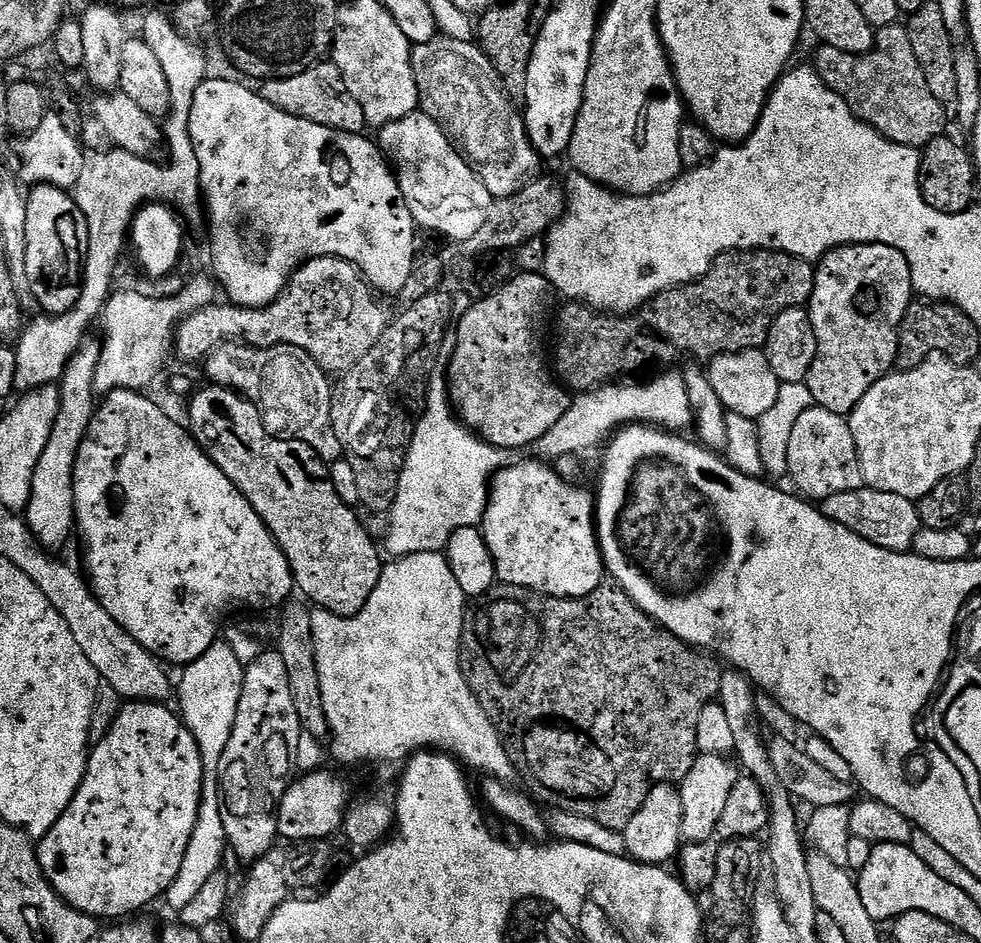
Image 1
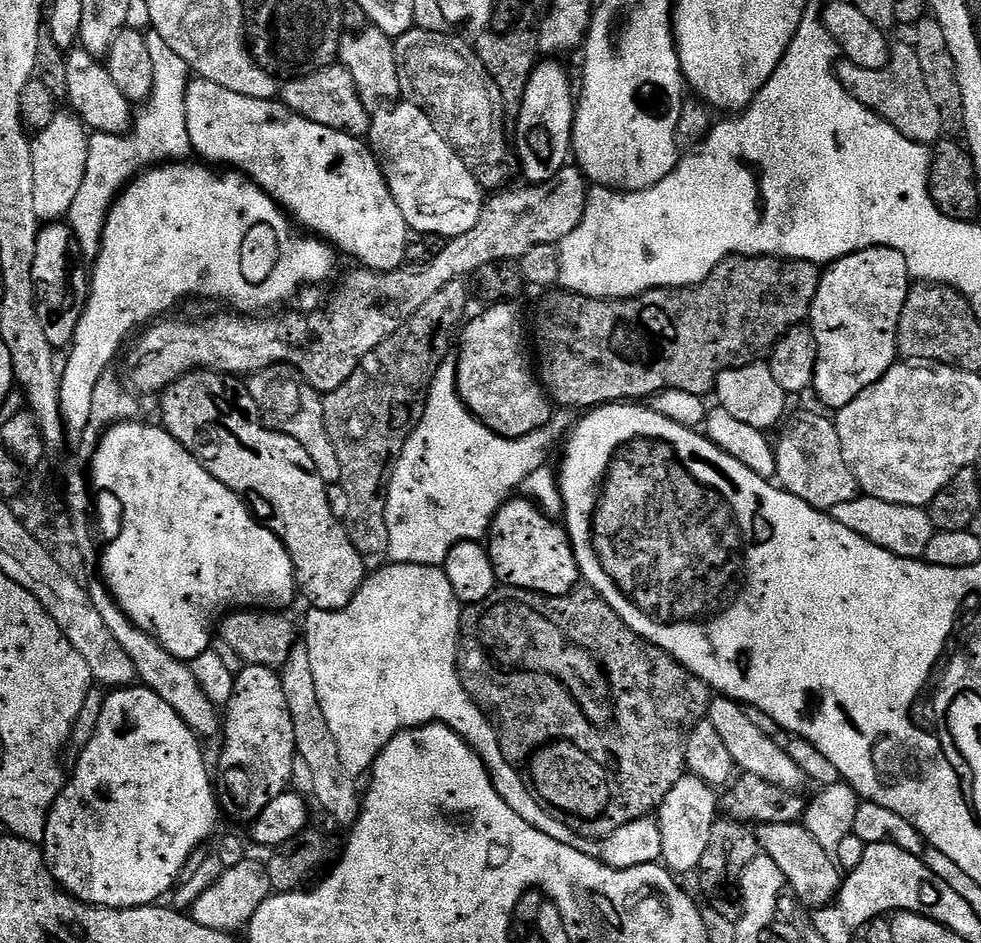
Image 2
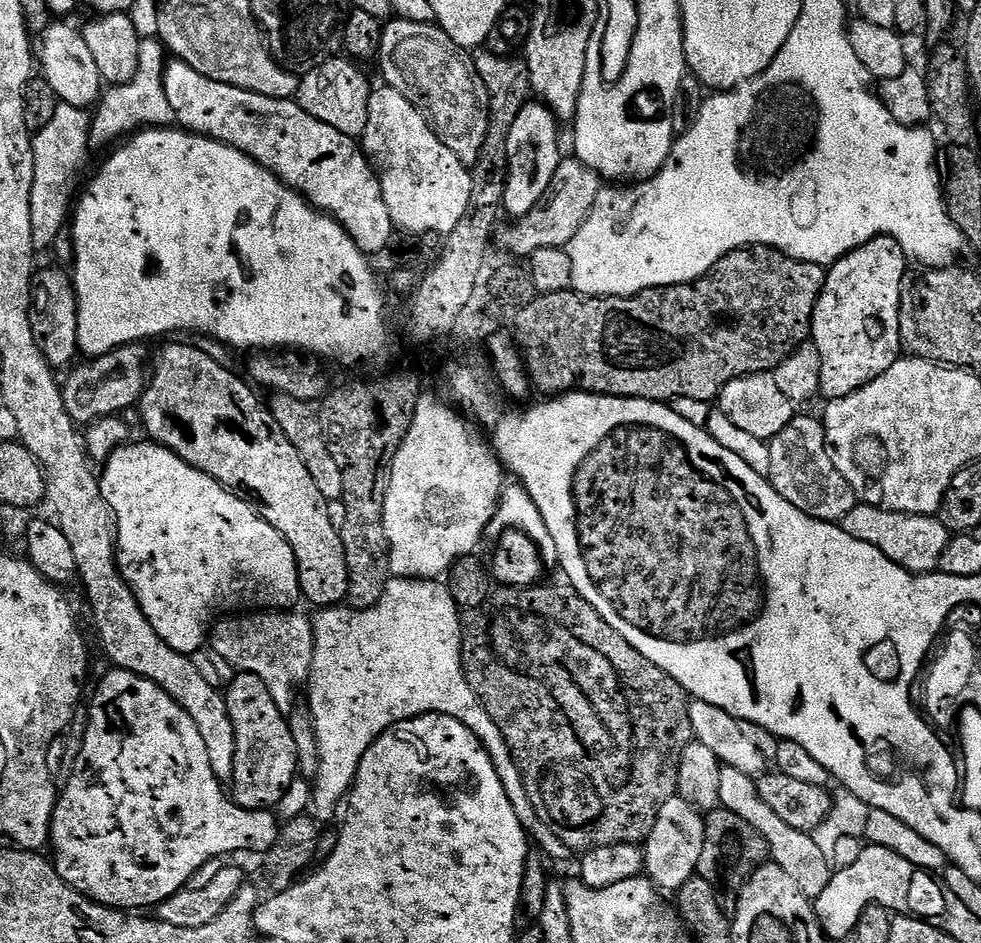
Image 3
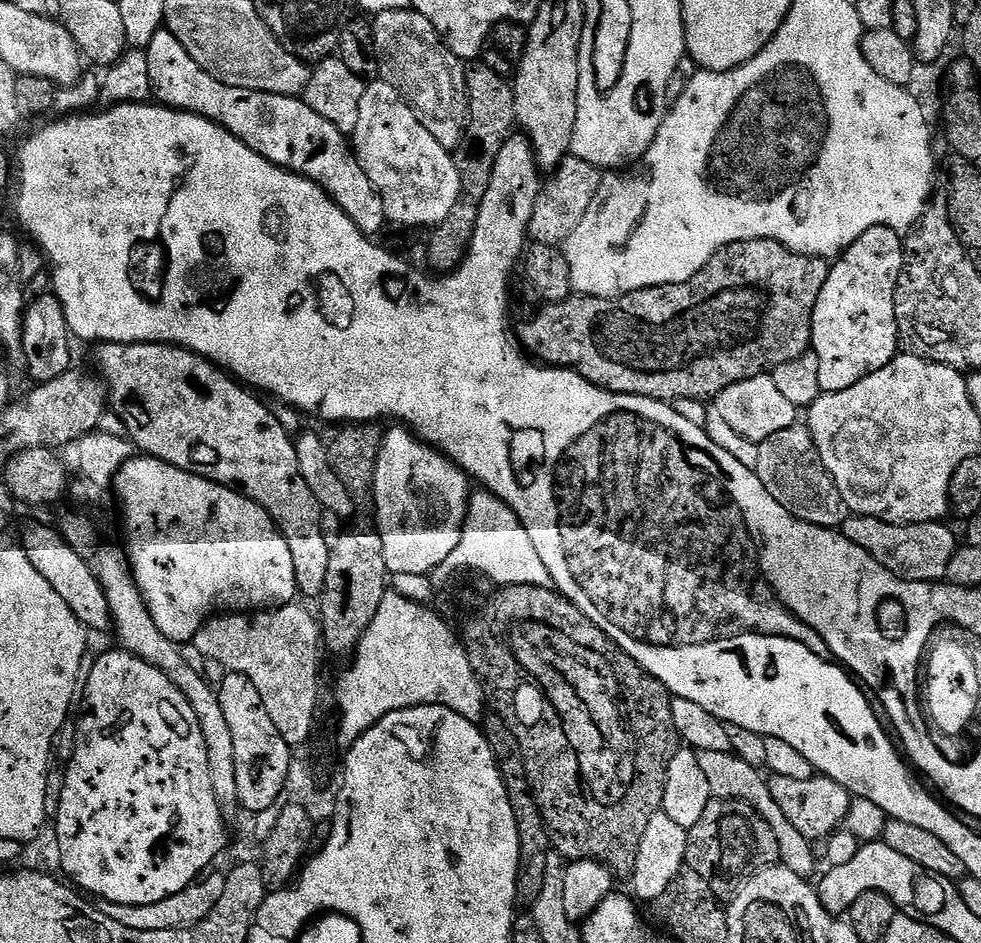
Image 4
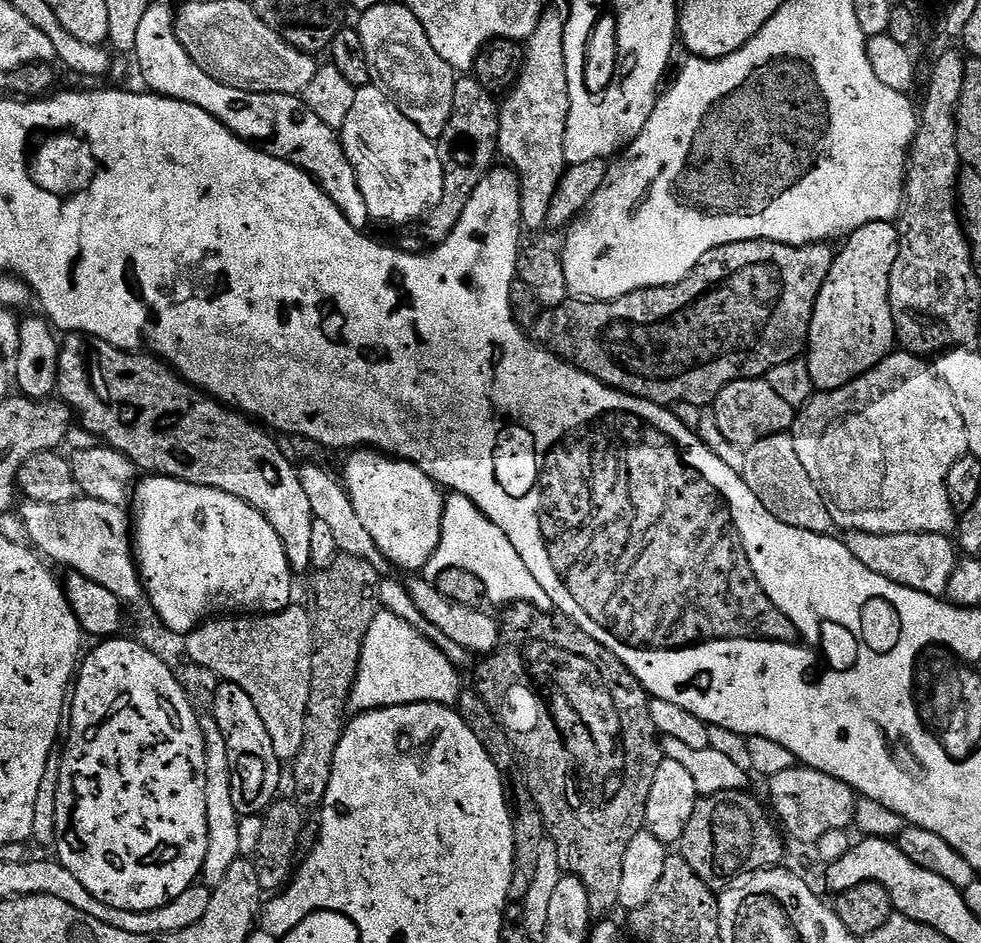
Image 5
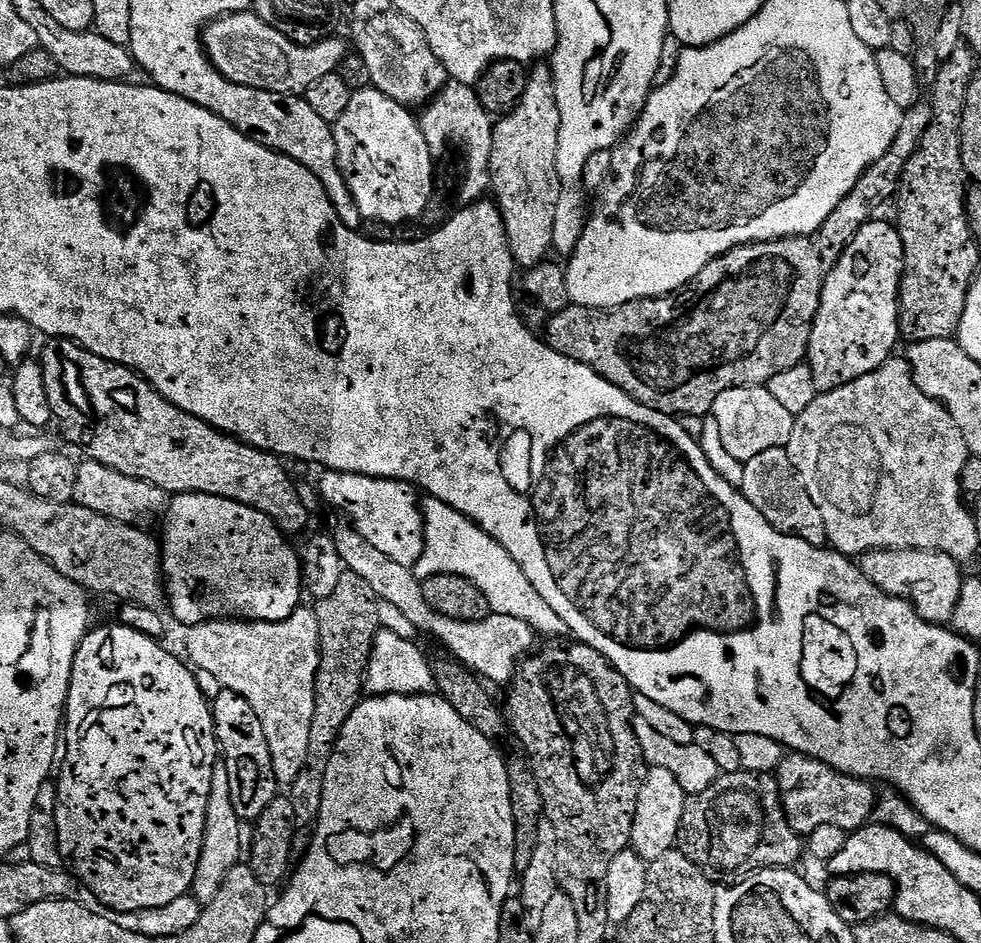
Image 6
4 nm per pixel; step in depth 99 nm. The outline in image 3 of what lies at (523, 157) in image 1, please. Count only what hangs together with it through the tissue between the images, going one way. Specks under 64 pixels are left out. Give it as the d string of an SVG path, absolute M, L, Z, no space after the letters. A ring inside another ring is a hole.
M392 18L380 33L379 64L383 83L398 90L428 119L432 133L464 165L475 165L488 137L488 91L476 69L473 53L458 46L435 23Z

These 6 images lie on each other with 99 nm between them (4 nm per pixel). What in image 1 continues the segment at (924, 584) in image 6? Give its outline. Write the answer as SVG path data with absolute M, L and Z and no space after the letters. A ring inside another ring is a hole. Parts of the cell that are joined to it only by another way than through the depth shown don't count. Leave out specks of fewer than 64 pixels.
M867 486L826 498L822 511L830 522L838 522L838 526L846 526L846 530L866 538L866 542L891 552L909 551L922 527L920 509L913 501L902 498L902 494L886 494Z

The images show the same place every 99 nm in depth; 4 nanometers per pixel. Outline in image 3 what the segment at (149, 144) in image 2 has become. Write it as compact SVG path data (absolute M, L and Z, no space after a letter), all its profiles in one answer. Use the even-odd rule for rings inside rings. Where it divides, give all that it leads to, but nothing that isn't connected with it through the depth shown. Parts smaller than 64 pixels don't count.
M156 38L141 39L134 78L130 78L127 84L109 87L95 105L90 141L93 149L107 149L141 128L166 128L175 121L174 110L170 110L170 102L166 102L165 67L166 49L163 43Z

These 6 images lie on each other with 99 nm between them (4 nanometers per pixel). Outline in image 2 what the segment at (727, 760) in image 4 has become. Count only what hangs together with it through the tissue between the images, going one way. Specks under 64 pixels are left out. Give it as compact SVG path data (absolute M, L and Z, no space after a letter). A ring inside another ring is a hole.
M762 824L755 829L759 851L774 858L778 870L782 870L787 887L809 910L831 905L842 891L842 872L833 853L822 850L811 834L798 824Z

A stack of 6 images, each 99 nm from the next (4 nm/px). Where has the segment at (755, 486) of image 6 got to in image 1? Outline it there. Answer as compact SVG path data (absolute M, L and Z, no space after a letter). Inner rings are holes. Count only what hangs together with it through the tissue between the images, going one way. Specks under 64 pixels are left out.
M819 406L806 410L794 422L794 431L790 433L788 476L796 483L795 491L812 502L823 502L834 494L865 487L847 419Z

